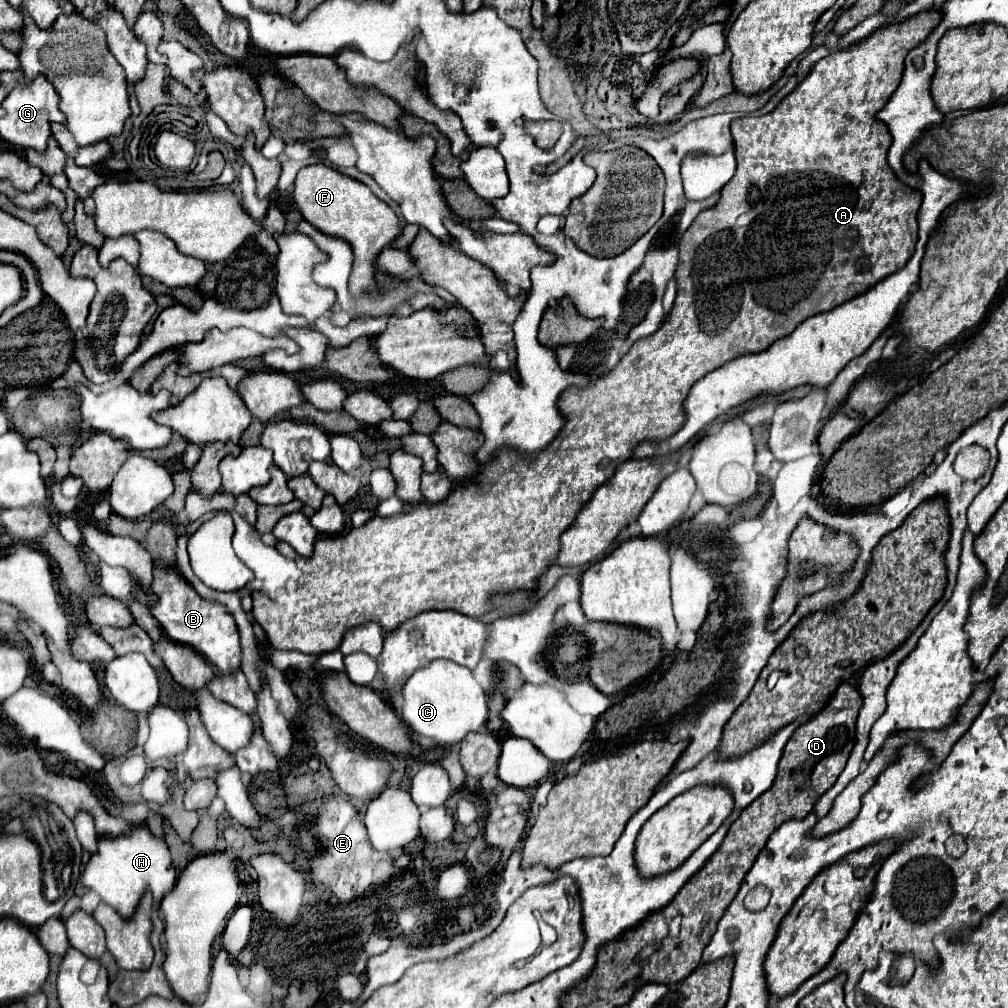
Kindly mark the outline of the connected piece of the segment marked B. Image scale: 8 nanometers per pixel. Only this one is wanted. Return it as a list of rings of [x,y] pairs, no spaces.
[[[155,563],[155,581],[149,591],[159,597],[159,601],[151,607],[151,613],[157,617],[169,639],[193,647],[203,659],[207,659],[207,663],[213,663],[223,675],[235,675],[237,671],[241,671],[239,631],[225,607],[201,599],[201,595],[197,595],[183,577],[179,577],[171,569],[165,569],[159,563]]]

